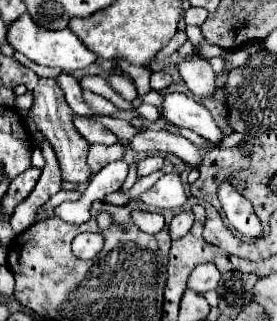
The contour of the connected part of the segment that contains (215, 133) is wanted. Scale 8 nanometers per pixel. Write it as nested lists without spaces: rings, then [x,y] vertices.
[[[172,91],[164,93],[162,117],[166,117],[176,127],[186,127],[186,129],[198,133],[206,141],[212,141],[212,143],[222,141],[222,131],[214,123],[210,111],[190,95],[172,93]]]

